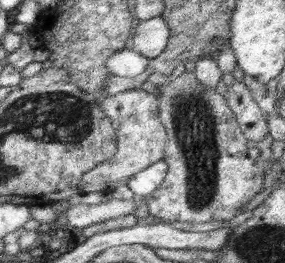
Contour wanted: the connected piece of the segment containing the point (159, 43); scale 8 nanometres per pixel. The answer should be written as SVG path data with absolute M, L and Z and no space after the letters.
M160 16L140 21L129 48L148 60L156 59L167 50L170 39L170 28L164 17Z

